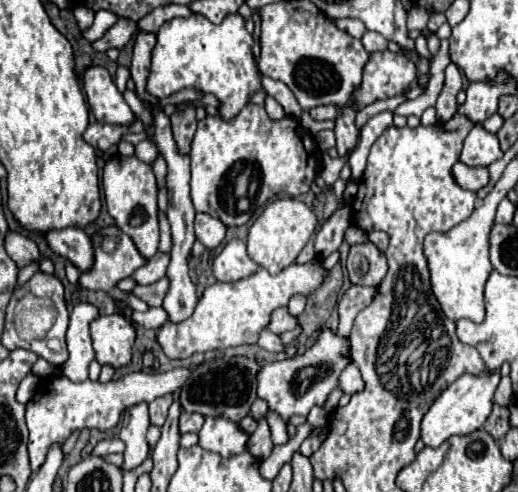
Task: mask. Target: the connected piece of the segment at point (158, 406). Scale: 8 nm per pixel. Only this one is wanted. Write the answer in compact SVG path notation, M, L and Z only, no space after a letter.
M172 394L160 396L154 402L150 402L150 424L152 426L162 426L164 424L170 404L172 404Z

